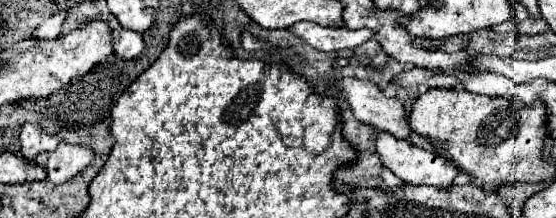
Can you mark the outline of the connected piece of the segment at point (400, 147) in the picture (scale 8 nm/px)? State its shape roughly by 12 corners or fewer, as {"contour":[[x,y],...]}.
{"contour":[[379,133],[381,161],[407,185],[451,187],[459,169]]}

